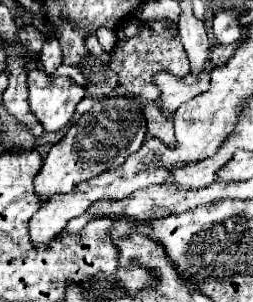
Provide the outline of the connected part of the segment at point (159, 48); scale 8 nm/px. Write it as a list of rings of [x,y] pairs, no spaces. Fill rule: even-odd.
[[[152,20],[144,22],[136,36],[116,42],[112,54],[110,54],[110,68],[119,77],[119,87],[126,94],[140,96],[149,101],[155,101],[160,96],[160,91],[153,85],[154,74],[168,70],[176,76],[186,76],[190,72],[190,62],[186,56],[186,50],[182,48],[182,42],[178,40],[178,32],[168,26],[168,22]]]

